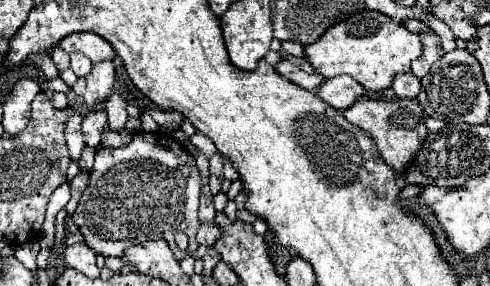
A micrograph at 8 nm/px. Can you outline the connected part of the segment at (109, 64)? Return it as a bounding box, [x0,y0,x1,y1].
[83,59,115,111]

